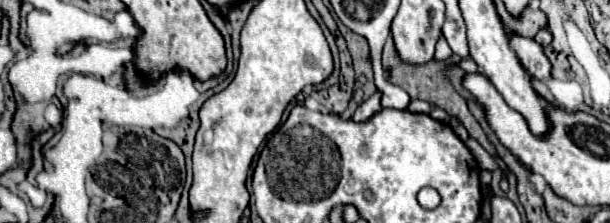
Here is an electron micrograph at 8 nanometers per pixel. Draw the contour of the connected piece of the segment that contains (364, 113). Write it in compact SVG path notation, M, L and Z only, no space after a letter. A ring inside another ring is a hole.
M376 91L370 99L366 99L366 101L356 109L356 113L354 113L352 119L354 119L354 121L368 121L374 113L378 113L378 111L382 109L380 99L382 99L382 93Z

